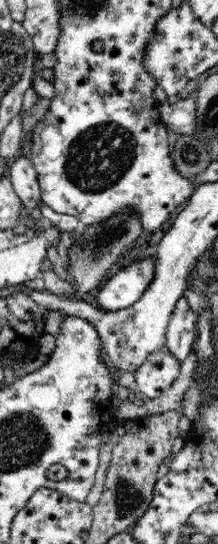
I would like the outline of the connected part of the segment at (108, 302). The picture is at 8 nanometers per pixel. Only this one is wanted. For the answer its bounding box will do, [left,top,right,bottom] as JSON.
[93,258,153,311]

